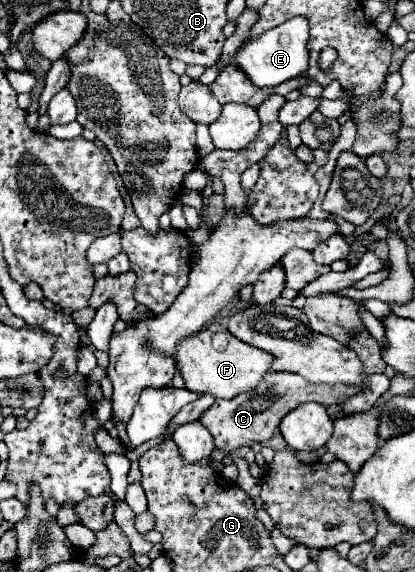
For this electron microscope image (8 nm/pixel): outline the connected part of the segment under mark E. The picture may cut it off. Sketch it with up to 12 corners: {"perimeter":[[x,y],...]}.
{"perimeter":[[288,22],[244,42],[236,66],[258,86],[308,72],[308,24]]}

